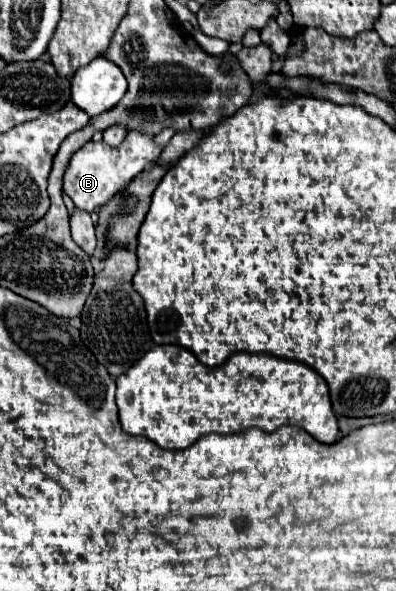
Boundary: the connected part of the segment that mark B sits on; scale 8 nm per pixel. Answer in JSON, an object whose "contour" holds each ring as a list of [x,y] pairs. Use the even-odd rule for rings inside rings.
{"contour":[[[129,131],[127,139],[123,139],[119,147],[111,147],[105,141],[101,143],[89,141],[71,157],[69,167],[65,171],[63,191],[71,197],[75,207],[93,213],[93,209],[105,205],[115,193],[119,193],[127,183],[131,183],[131,179],[139,175],[147,165],[157,163],[163,147],[155,145],[153,137],[155,135],[143,131]]]}

